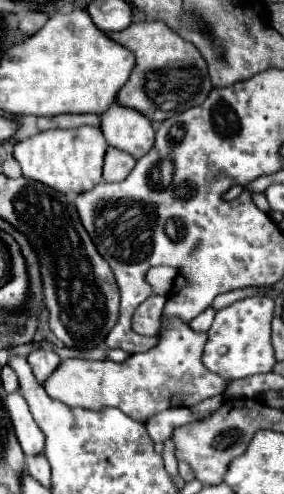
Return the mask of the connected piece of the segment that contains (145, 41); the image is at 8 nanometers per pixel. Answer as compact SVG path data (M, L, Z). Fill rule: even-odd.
M132 23L118 33L110 33L108 37L132 51L136 57L136 65L130 73L130 79L116 95L118 105L136 109L150 121L164 121L172 115L186 111L188 107L204 103L204 99L212 91L212 83L206 75L206 63L202 63L202 55L198 55L198 49L192 43L186 43L174 31L170 31L164 23Z

